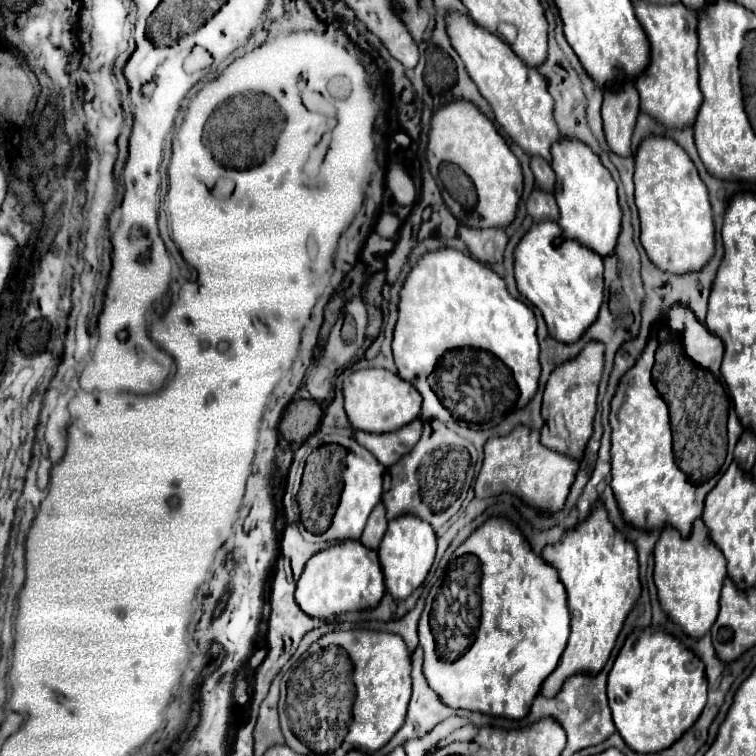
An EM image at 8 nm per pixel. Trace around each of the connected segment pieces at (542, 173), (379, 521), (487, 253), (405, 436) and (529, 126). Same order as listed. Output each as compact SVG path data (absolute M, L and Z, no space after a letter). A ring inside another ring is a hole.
M532 160L532 172L536 176L536 184L538 188L542 188L544 192L554 192L554 182L556 182L556 176L554 176L554 170L548 168L544 164L544 160Z
M378 504L378 508L374 508L372 516L368 518L368 524L364 528L360 542L370 550L378 550L378 546L386 534L386 528L388 528L388 520L384 518L384 504Z
M460 226L458 234L464 240L468 252L476 260L480 260L484 264L504 262L504 250L508 246L508 236L506 236L504 230L492 228L488 232L476 232L474 228Z
M416 418L408 428L402 428L400 432L390 432L388 436L376 436L368 432L356 432L354 438L358 440L360 446L368 448L376 460L380 460L382 466L390 468L398 460L402 460L420 440L422 436L422 420Z
M450 14L448 36L452 40L452 46L464 60L470 78L480 88L480 94L492 106L496 122L528 156L540 156L548 164L552 164L552 144L560 142L562 138L554 120L554 100L548 92L546 80L536 70L520 62L506 42L476 26L468 16Z

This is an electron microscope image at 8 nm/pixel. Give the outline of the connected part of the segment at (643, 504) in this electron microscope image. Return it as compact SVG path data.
M648 342L644 356L640 356L636 368L624 374L624 380L620 380L616 396L612 398L612 490L624 522L638 530L664 530L672 526L682 538L688 538L696 518L704 512L704 498L714 488L716 478L694 486L688 484L688 476L676 466L668 406L656 392L650 376L654 356L656 344Z

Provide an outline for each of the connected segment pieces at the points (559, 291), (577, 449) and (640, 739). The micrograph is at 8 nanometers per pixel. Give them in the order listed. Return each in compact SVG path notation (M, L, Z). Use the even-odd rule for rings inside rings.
M556 222L534 224L516 246L514 256L518 292L530 304L542 310L548 334L562 344L578 342L582 334L596 322L596 316L600 314L604 302L602 258L582 244L564 240L564 234Z
M590 342L576 360L558 366L546 388L544 388L544 402L542 402L542 418L544 428L540 432L540 442L554 452L560 452L568 458L582 460L586 444L594 432L592 422L596 414L596 398L598 398L598 384L604 372L604 344ZM558 414L562 416L562 424L558 424Z
M634 630L610 674L608 700L618 734L636 754L654 754L670 748L694 726L706 706L704 664L670 634L656 630Z

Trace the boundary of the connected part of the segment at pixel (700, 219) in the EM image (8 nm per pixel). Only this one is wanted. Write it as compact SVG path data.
M646 138L636 154L636 206L640 214L640 242L652 260L652 264L668 274L692 274L702 270L710 258L714 256L714 220L712 220L712 206L708 200L708 190L698 176L696 166L688 158L688 154L670 138Z

